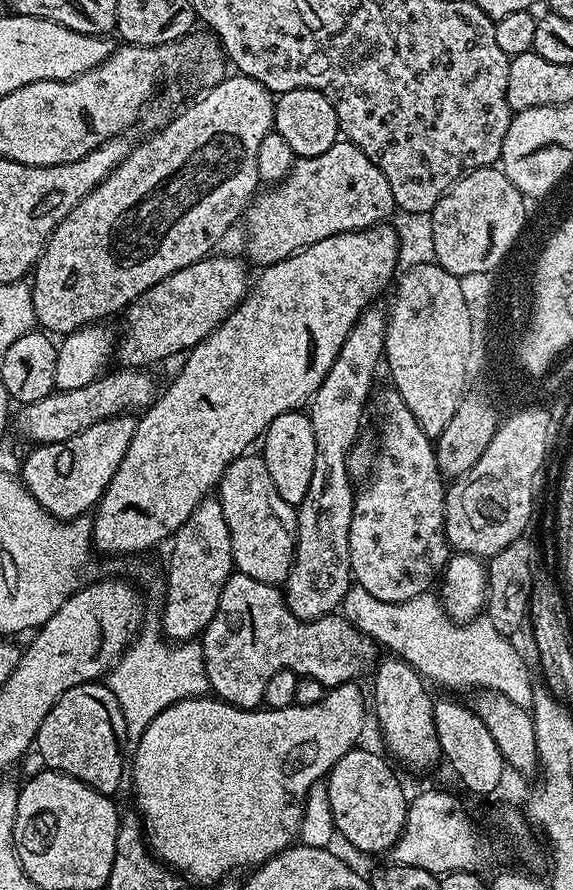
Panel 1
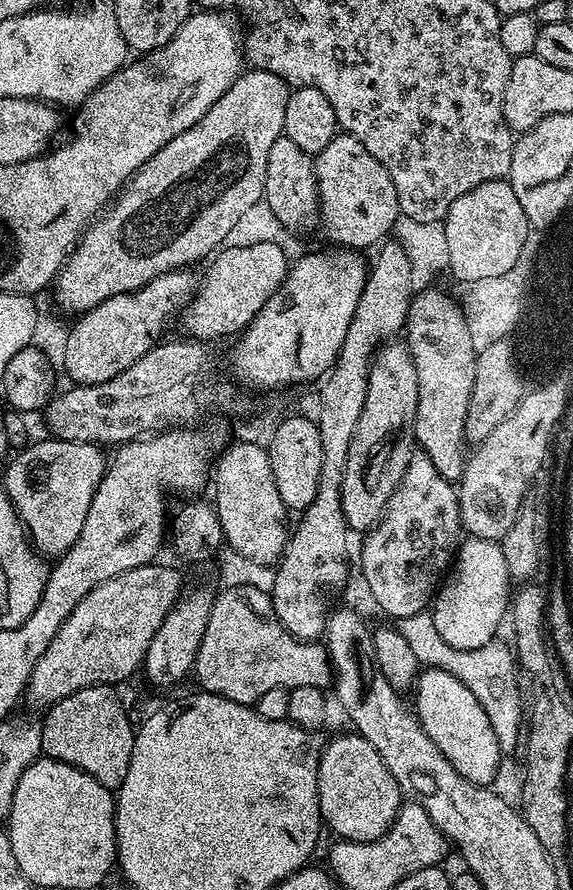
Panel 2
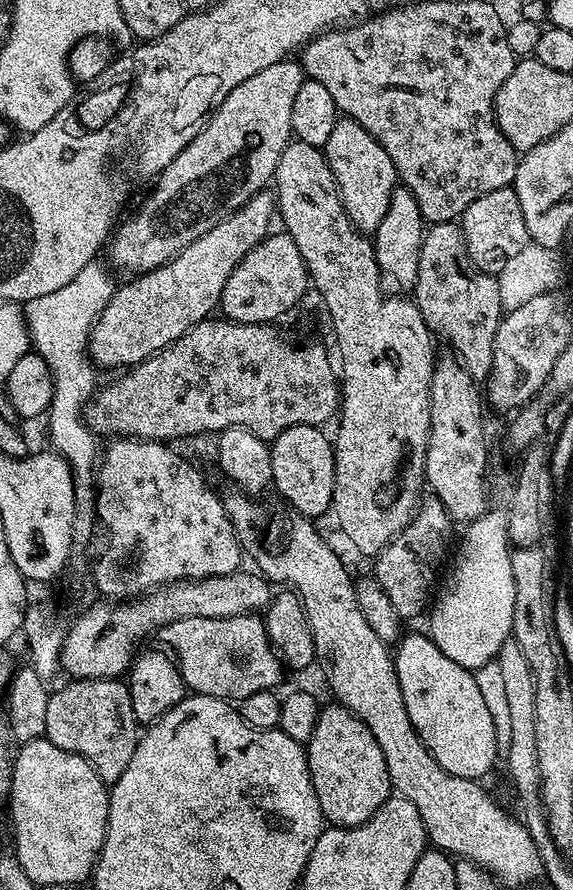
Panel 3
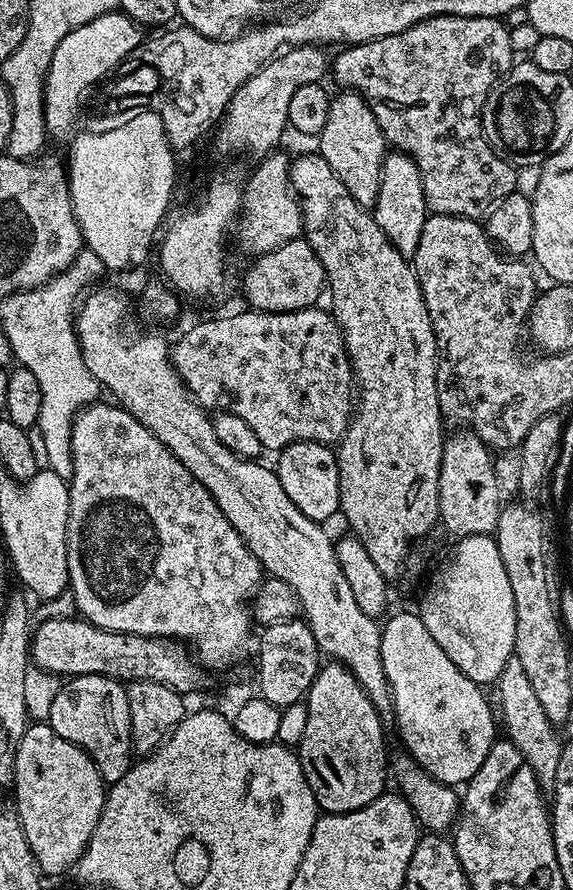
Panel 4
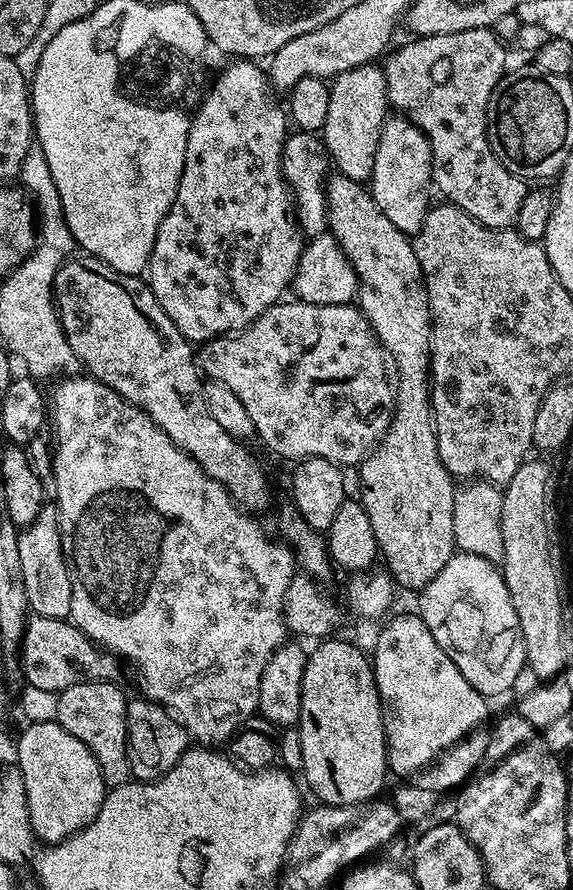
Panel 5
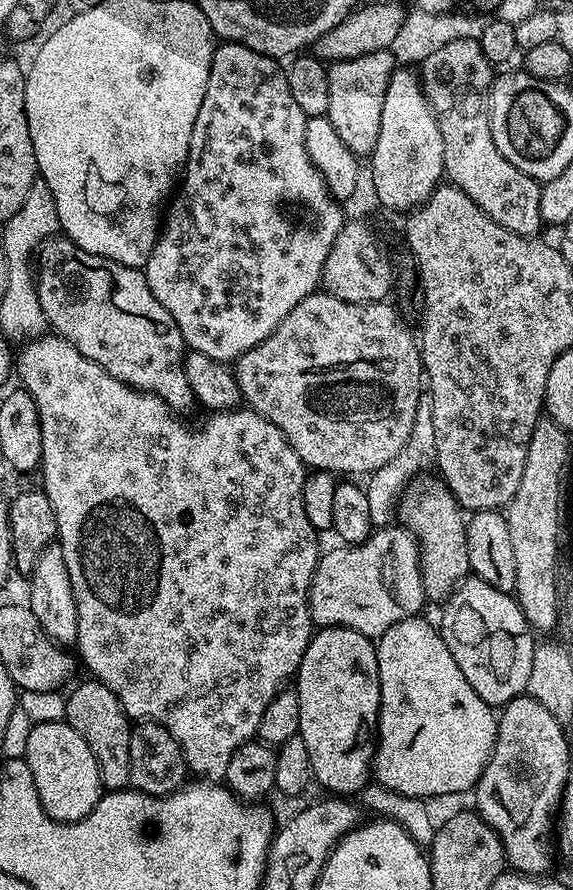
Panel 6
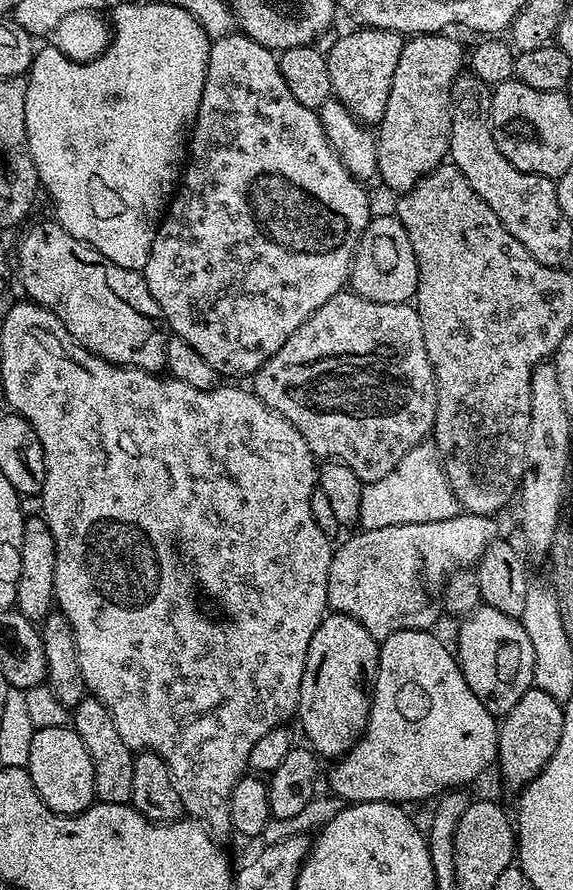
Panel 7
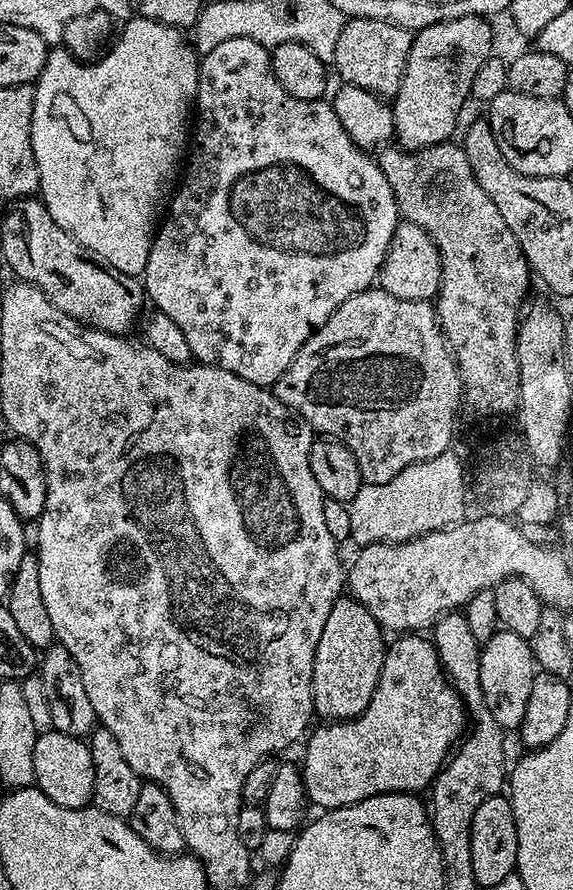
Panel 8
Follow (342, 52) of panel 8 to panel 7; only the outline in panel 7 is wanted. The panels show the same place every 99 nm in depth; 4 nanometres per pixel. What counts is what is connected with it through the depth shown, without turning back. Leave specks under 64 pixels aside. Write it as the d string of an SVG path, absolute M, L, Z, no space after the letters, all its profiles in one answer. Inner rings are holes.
M388 28L355 29L340 36L326 48L332 95L359 118L362 124L379 125L386 114L386 101L390 99L390 82L394 82L394 70L402 54L405 37Z

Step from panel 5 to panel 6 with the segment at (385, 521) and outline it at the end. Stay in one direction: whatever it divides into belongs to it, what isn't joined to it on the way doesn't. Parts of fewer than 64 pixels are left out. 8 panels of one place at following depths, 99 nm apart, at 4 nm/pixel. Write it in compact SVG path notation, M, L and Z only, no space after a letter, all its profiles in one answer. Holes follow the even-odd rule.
M433 478L422 486L415 485L407 491L398 505L398 520L416 537L420 545L420 573L424 594L429 601L443 602L452 595L456 585L469 575L468 551L466 550L465 517L443 480Z

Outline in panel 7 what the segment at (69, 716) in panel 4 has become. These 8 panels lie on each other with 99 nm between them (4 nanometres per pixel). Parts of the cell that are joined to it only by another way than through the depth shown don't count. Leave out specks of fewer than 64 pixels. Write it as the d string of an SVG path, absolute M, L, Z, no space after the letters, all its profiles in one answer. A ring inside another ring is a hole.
M86 698L71 709L70 724L76 729L78 738L82 738L82 746L86 746L94 762L96 800L101 804L131 804L134 794L134 753L126 746L126 742L122 742L114 726L114 718L110 718L110 710L106 710L100 700Z

